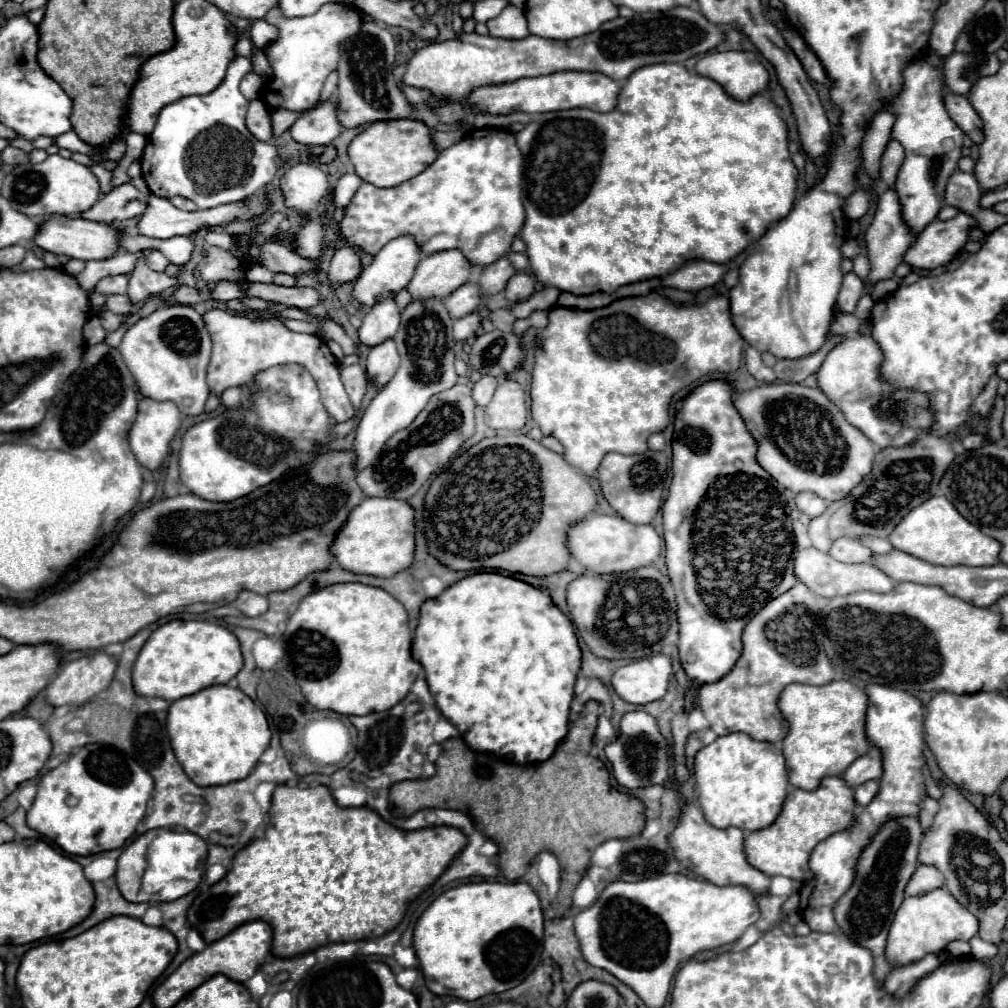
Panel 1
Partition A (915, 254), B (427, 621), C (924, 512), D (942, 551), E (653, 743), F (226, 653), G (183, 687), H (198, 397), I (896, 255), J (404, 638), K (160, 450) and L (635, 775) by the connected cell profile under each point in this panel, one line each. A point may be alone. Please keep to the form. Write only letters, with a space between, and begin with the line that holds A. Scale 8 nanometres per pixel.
A
B
C D
E L
F G
H
I
J
K

